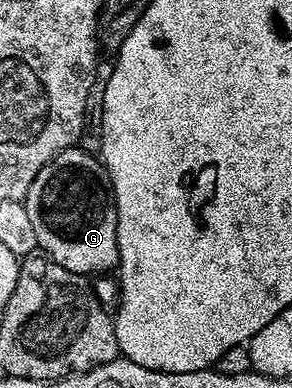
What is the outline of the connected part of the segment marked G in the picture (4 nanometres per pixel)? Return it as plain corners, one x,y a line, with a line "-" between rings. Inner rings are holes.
77,145
69,147
51,163
44,165
40,173
36,173
24,202
41,254
53,263
83,277
98,277
117,268
118,214
114,208
110,176
106,174
103,160
98,155
90,155

